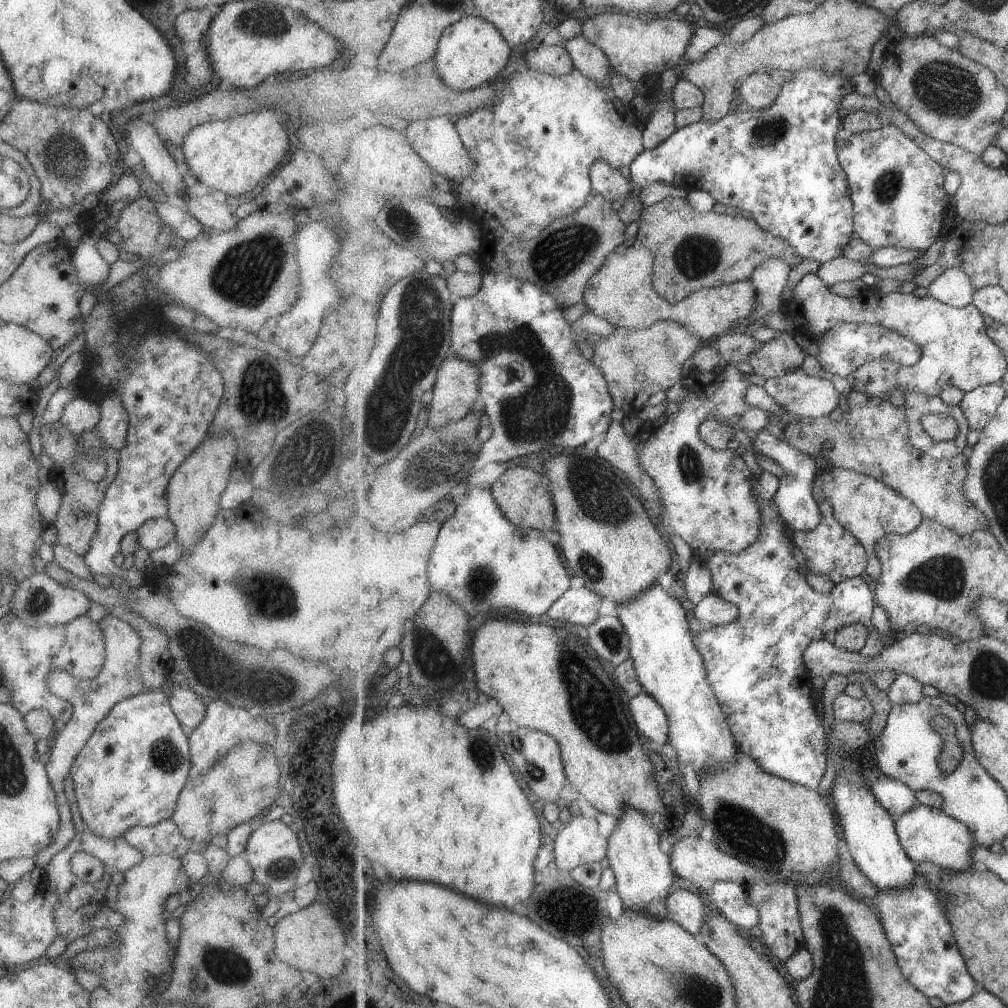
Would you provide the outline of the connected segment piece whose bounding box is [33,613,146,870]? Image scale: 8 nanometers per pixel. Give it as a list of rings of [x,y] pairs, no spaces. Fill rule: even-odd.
[[[107,613],[99,621],[99,628],[101,628],[105,640],[105,660],[101,672],[95,678],[75,680],[64,670],[52,670],[51,674],[47,674],[47,688],[52,690],[53,695],[69,702],[72,706],[72,713],[67,726],[59,732],[59,736],[54,741],[51,741],[48,762],[44,764],[58,805],[60,827],[51,844],[43,850],[39,850],[33,856],[35,866],[42,870],[45,870],[45,866],[49,864],[50,858],[53,858],[59,850],[65,848],[75,838],[75,827],[71,822],[72,813],[69,810],[71,806],[65,798],[63,788],[64,779],[70,776],[71,763],[77,758],[79,750],[83,748],[83,743],[87,742],[87,739],[95,730],[95,726],[107,716],[107,713],[116,702],[146,690],[139,675],[141,638],[139,638],[139,634],[135,632],[133,626],[127,621]]]

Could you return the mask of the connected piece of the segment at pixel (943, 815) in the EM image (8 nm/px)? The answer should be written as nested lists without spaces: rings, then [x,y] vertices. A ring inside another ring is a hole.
[[[921,804],[915,806],[915,810],[909,810],[896,821],[896,826],[903,848],[916,863],[932,862],[955,872],[965,872],[976,865],[971,858],[971,849],[979,846],[979,842],[975,842],[974,831],[940,808]]]

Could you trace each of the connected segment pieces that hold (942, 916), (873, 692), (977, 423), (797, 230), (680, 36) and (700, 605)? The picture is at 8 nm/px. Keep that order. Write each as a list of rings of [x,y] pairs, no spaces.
[[[917,872],[913,886],[907,886],[905,890],[878,890],[874,903],[883,918],[899,966],[915,988],[929,998],[939,998],[946,1006],[965,1002],[977,992],[977,978],[963,960],[948,917],[951,894],[947,894],[947,890],[939,890],[925,874]]]
[[[856,673],[855,675],[848,676],[848,678],[852,683],[865,684],[867,686],[867,696],[865,697],[869,698],[873,702],[873,706],[875,706],[875,714],[873,714],[871,722],[868,723],[872,744],[879,738],[881,730],[885,727],[892,708],[891,700],[888,698],[888,693],[879,690],[867,675]]]
[[[1001,382],[979,386],[967,392],[960,405],[967,415],[969,426],[972,429],[984,429],[995,418],[995,413],[1006,394],[1006,387]]]
[[[817,68],[800,70],[784,83],[782,93],[769,108],[756,111],[740,107],[712,123],[701,119],[677,129],[657,148],[646,148],[628,166],[630,181],[636,187],[649,186],[661,180],[689,193],[707,190],[728,211],[750,212],[763,230],[787,240],[804,260],[817,260],[823,265],[843,257],[847,245],[855,236],[855,211],[850,182],[839,160],[838,136],[845,114],[839,106],[853,90],[855,86],[851,77],[830,75]]]
[[[613,12],[597,14],[581,24],[585,38],[605,52],[614,71],[636,82],[643,81],[648,74],[661,76],[666,70],[679,66],[698,27],[698,24],[691,22],[691,18],[677,20],[659,16],[645,20],[636,14]]]
[[[713,592],[696,604],[694,614],[699,621],[717,627],[718,625],[734,623],[740,618],[741,612],[737,604],[725,600],[717,592]]]

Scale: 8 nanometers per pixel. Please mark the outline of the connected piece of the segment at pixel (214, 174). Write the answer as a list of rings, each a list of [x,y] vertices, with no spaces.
[[[259,110],[193,127],[181,144],[189,174],[197,182],[226,196],[240,196],[251,191],[277,168],[281,160],[285,160],[283,156],[289,148],[289,140],[283,130],[284,120],[284,115],[275,111]]]

